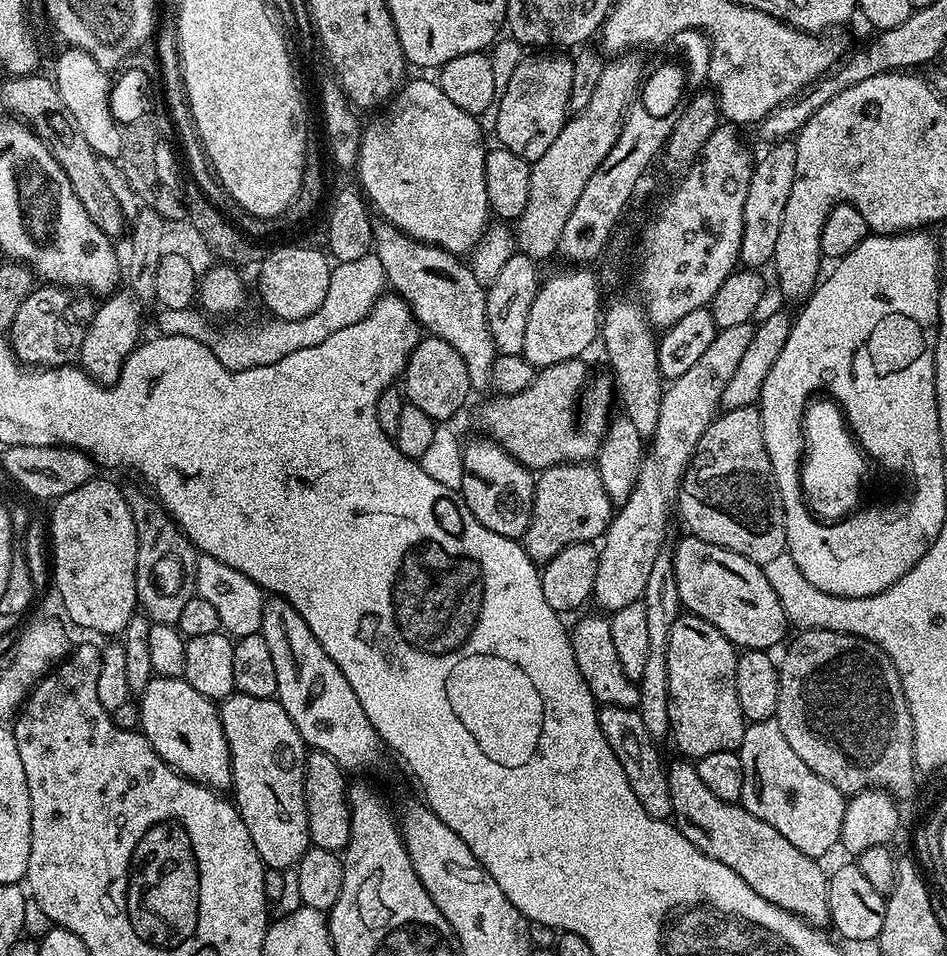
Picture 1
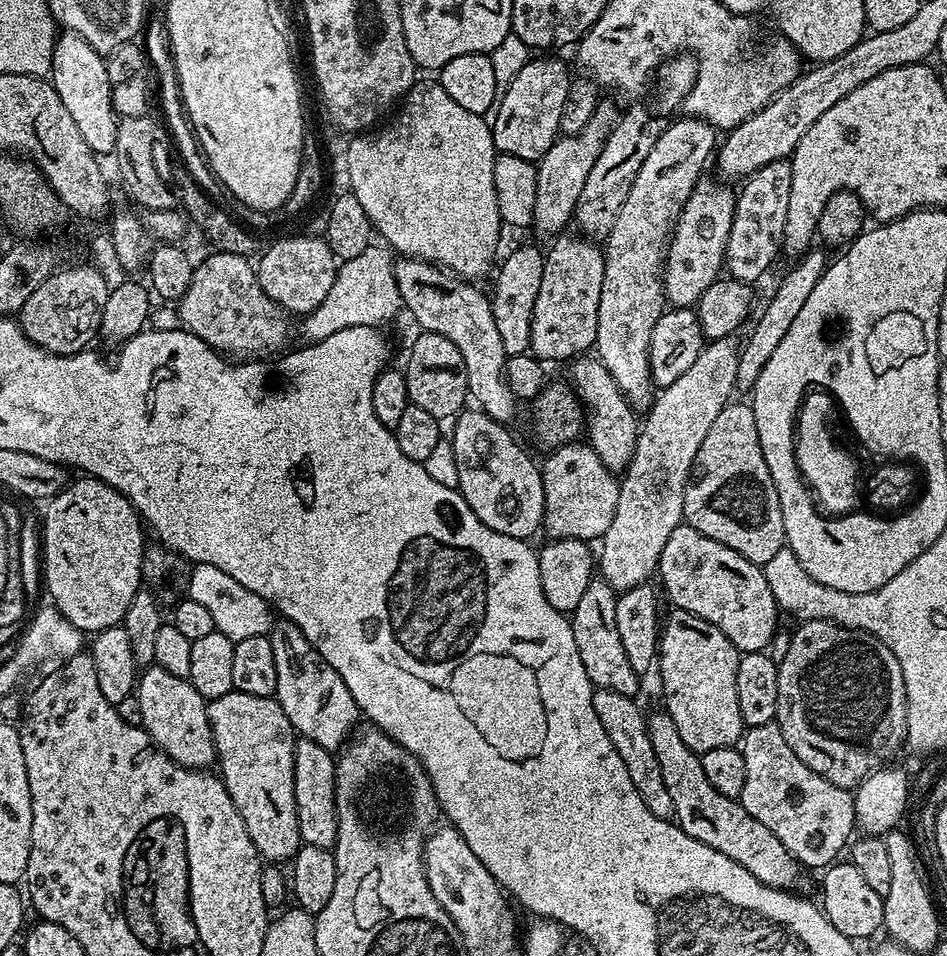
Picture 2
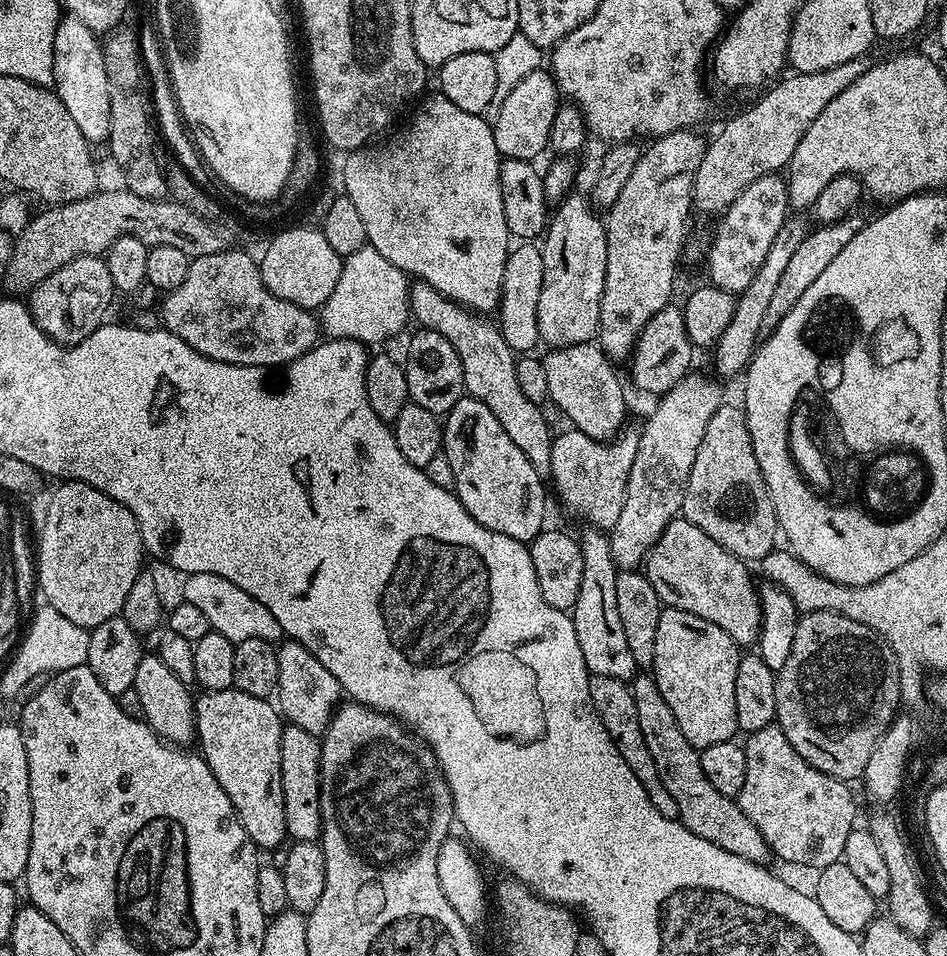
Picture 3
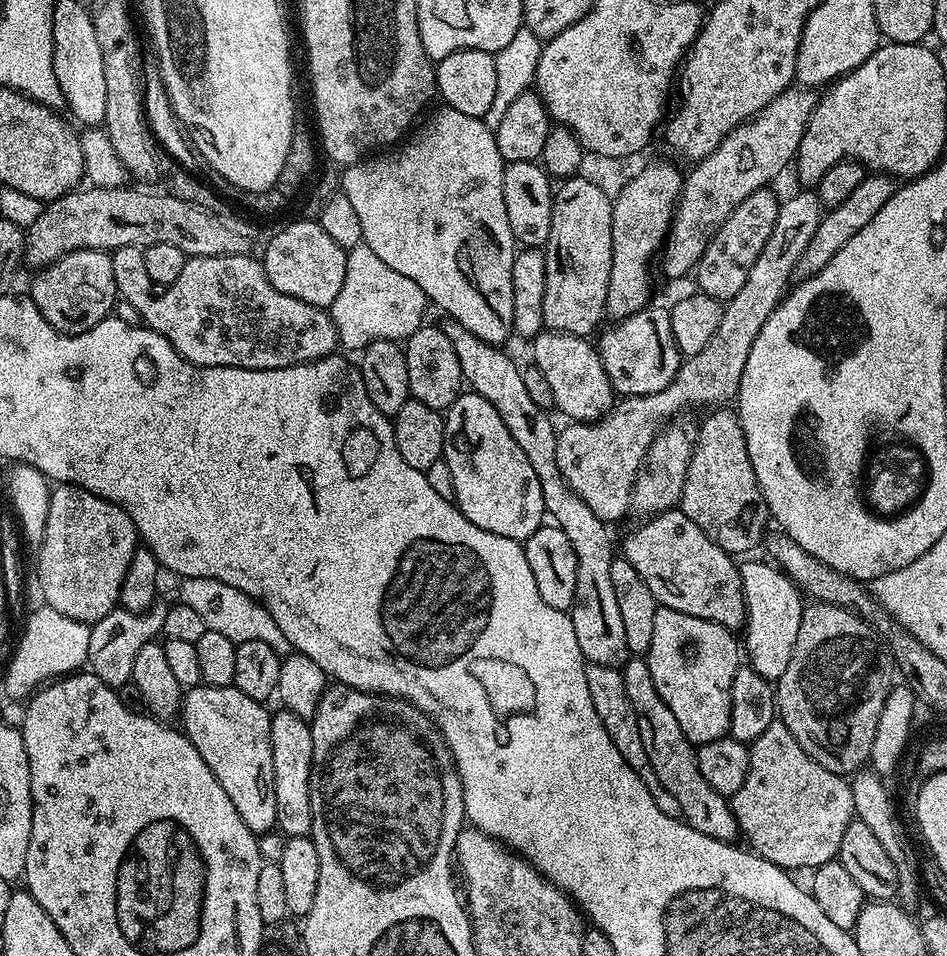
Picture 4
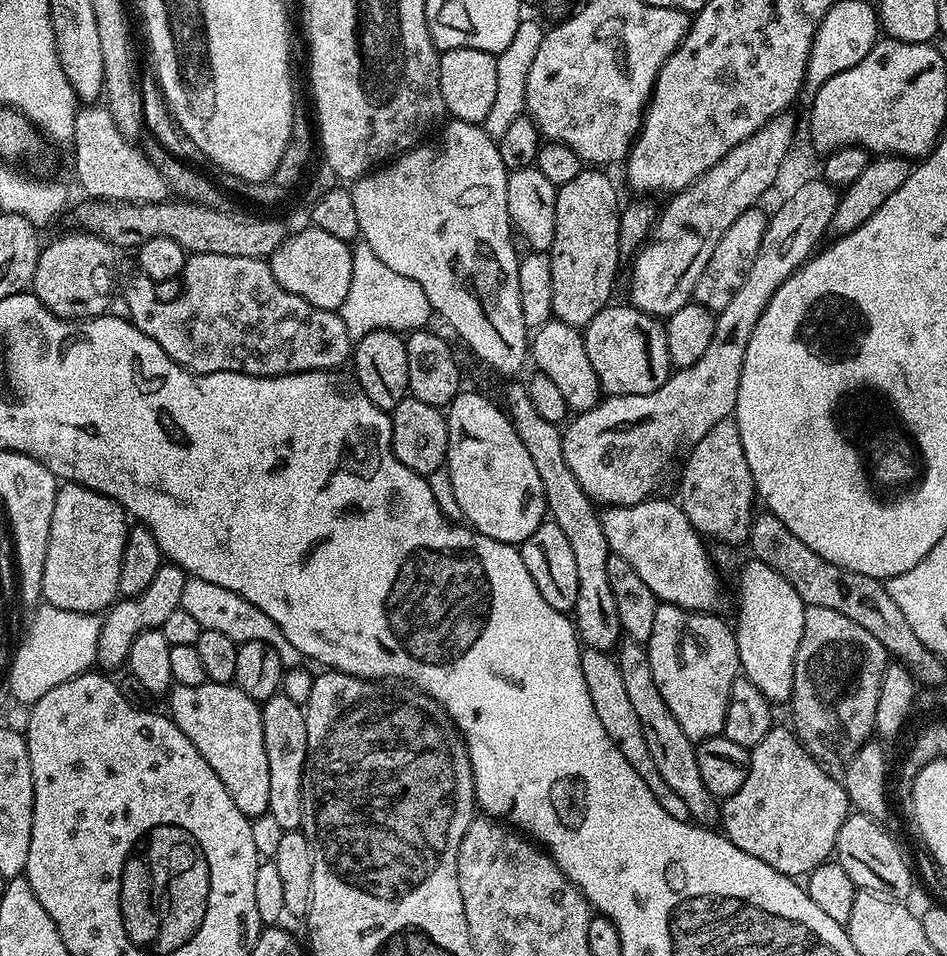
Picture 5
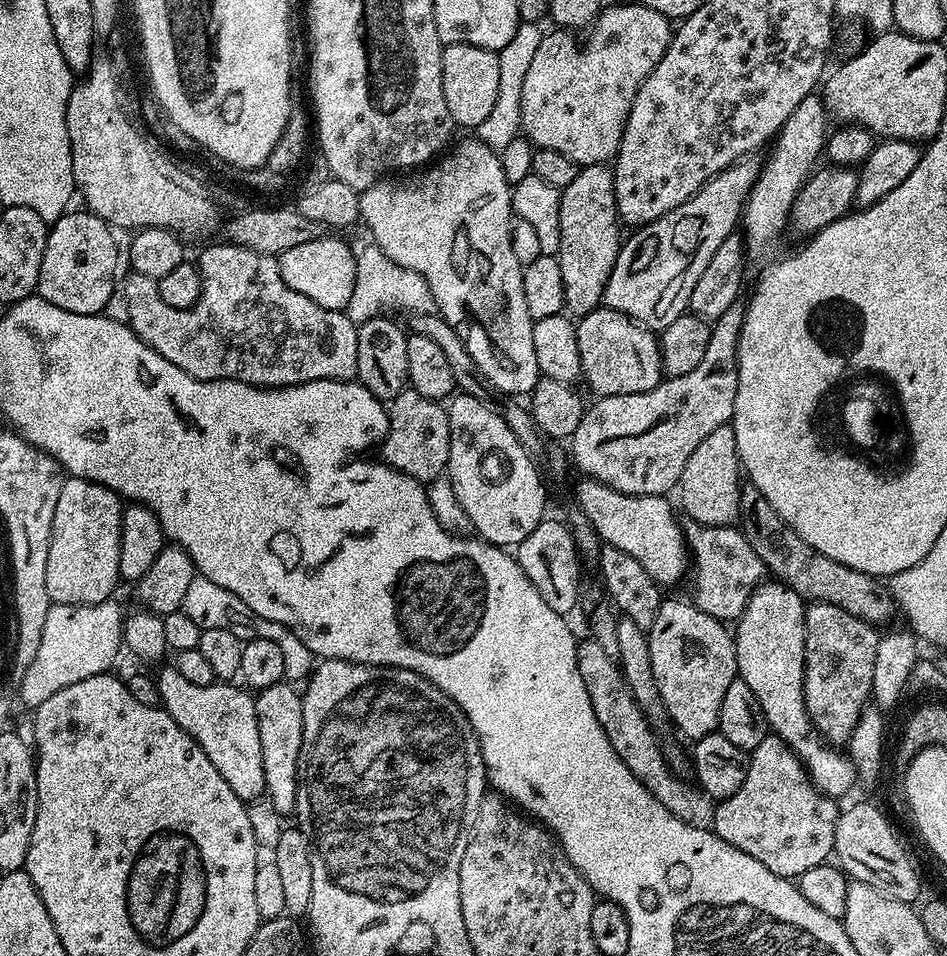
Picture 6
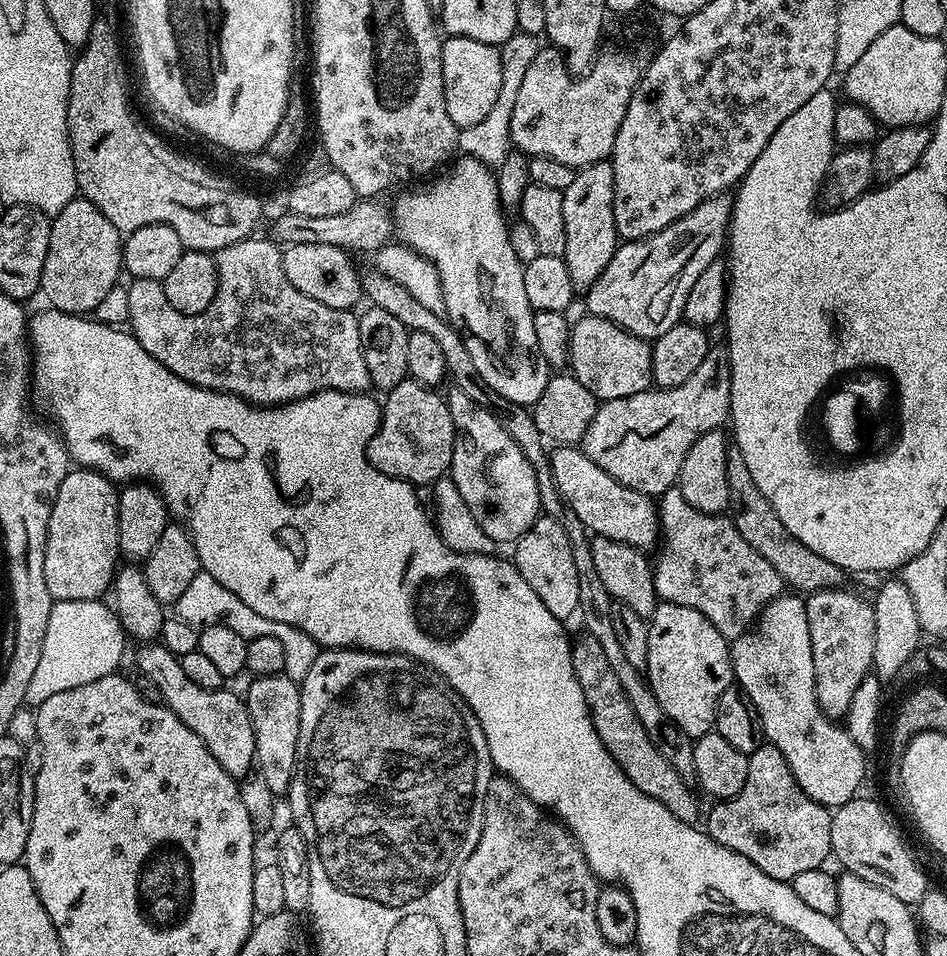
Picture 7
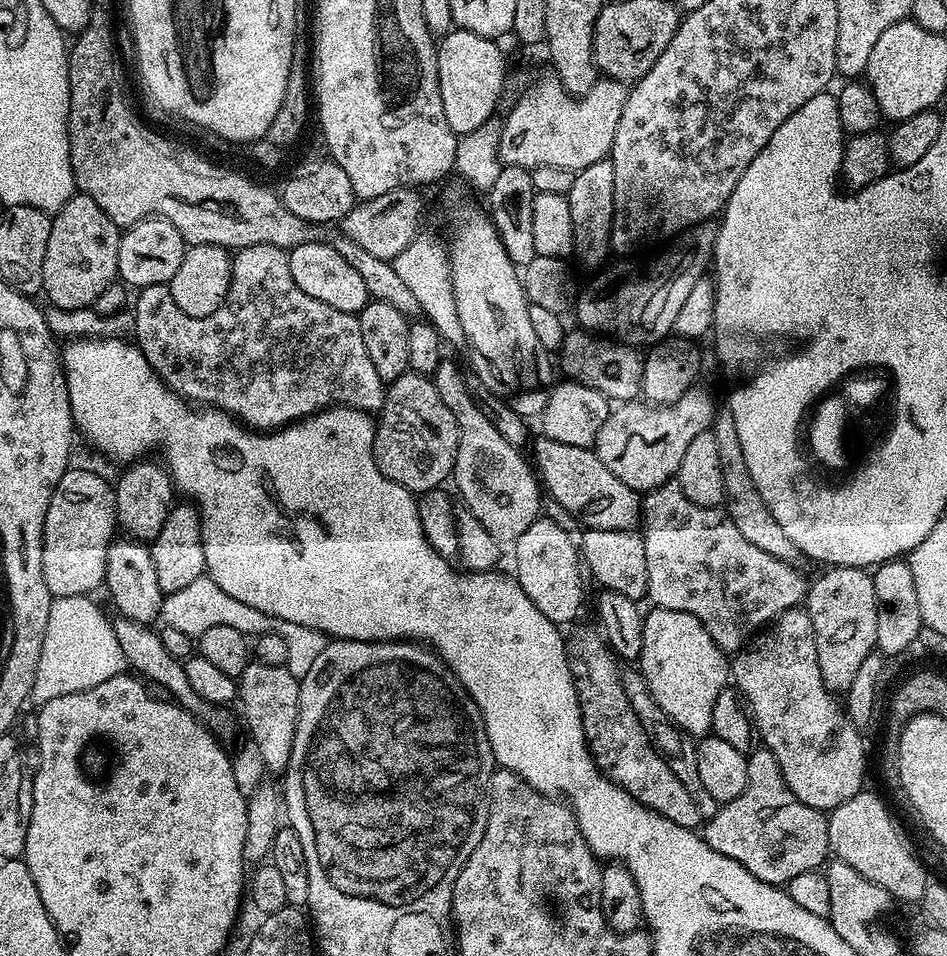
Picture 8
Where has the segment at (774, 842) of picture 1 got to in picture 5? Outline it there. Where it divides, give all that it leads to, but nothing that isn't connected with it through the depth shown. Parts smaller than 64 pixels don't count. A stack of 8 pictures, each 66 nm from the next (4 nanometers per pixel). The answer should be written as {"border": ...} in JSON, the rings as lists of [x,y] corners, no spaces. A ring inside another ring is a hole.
{"border":[[[635,642],[621,643],[616,661],[618,670],[622,670],[626,694],[642,722],[642,734],[646,737],[646,746],[650,746],[650,758],[654,758],[658,774],[662,774],[666,786],[670,786],[670,790],[674,790],[674,794],[678,794],[678,798],[686,802],[689,817],[693,821],[704,826],[711,825],[718,816],[717,797],[712,796],[710,790],[706,790],[698,774],[696,744],[690,738],[686,738],[686,734],[682,734],[682,726],[678,726],[674,714],[670,714],[670,706],[666,706],[662,694],[658,694],[658,686],[654,686],[654,673],[650,671],[647,647]]]}

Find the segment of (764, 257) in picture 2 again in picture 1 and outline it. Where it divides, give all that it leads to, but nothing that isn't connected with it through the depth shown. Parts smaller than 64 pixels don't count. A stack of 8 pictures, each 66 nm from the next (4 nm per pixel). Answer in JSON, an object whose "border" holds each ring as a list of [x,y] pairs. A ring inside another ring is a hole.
{"border":[[[795,139],[778,140],[767,145],[768,152],[764,152],[752,165],[750,190],[746,190],[746,210],[742,210],[742,244],[740,246],[739,263],[745,268],[753,270],[767,269],[772,262],[774,246],[778,246],[778,234],[782,230],[782,218],[786,214],[786,202],[790,202],[790,190],[796,181],[796,167],[798,154]]]}

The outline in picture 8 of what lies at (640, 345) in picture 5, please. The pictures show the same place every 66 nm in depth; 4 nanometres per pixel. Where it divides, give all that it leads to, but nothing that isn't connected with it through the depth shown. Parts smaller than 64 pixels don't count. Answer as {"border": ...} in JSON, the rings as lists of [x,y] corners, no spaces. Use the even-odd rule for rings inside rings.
{"border":[[[575,330],[576,332],[569,331],[567,335],[565,335],[563,342],[560,344],[558,349],[558,355],[560,355],[560,364],[558,360],[558,368],[564,371],[563,375],[567,377],[567,379],[573,380],[574,382],[578,382],[582,386],[590,386],[590,390],[598,390],[602,395],[608,397],[609,401],[612,402],[627,402],[629,400],[637,399],[641,395],[640,387],[642,386],[642,370],[644,369],[644,356],[641,355],[633,345],[630,344],[621,344],[618,340],[613,340],[611,338],[605,338],[599,334],[593,334],[587,330]]]}

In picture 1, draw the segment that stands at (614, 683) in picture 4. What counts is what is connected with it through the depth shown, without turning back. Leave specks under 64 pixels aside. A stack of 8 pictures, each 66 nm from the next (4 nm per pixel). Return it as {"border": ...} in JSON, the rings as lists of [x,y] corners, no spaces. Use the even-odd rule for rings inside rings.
{"border":[[[603,705],[599,709],[600,729],[606,734],[606,742],[610,742],[610,750],[614,750],[614,758],[618,758],[622,770],[626,773],[626,782],[630,782],[630,790],[634,790],[634,798],[642,802],[642,810],[655,820],[668,820],[672,816],[672,795],[668,785],[668,774],[665,761],[660,761],[660,752],[656,749],[657,741],[646,730],[639,711],[636,708]]]}

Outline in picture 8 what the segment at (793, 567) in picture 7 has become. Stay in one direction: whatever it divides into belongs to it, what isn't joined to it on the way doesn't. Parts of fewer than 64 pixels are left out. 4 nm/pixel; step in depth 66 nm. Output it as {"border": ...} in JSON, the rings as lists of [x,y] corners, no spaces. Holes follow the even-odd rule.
{"border":[[[726,406],[721,407],[712,418],[710,431],[714,434],[714,443],[718,446],[718,462],[722,466],[722,486],[724,487],[723,507],[730,522],[738,526],[738,530],[746,538],[746,542],[758,546],[758,550],[766,550],[766,554],[774,554],[787,564],[799,565],[802,554],[786,534],[782,534],[782,526],[774,522],[774,514],[770,514],[770,506],[762,502],[762,494],[758,494],[758,486],[754,486],[754,478],[750,478],[750,470],[746,470],[746,457],[742,454],[742,442],[738,442],[738,426],[734,426],[734,414]]]}

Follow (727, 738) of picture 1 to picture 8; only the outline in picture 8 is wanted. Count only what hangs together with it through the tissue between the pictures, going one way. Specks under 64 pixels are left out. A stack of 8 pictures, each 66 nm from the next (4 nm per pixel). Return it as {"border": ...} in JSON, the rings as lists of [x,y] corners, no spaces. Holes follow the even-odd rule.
{"border":[[[658,607],[651,611],[644,616],[639,670],[650,686],[650,694],[654,694],[654,702],[668,717],[689,736],[703,738],[712,731],[714,701],[730,684],[729,657],[694,614]]]}

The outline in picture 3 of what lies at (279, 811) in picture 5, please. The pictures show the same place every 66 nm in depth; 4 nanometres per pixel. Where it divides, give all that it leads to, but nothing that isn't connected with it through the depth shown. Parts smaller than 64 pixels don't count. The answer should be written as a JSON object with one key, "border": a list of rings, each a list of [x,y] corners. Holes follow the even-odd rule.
{"border":[[[288,724],[282,730],[280,751],[282,770],[282,798],[286,810],[286,830],[293,841],[319,841],[324,825],[320,809],[320,740],[317,733],[302,730],[302,726]]]}

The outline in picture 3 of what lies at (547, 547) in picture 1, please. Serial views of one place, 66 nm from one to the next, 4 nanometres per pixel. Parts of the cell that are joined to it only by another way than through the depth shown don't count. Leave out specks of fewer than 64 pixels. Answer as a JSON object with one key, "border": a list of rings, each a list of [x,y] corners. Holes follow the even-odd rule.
{"border":[[[631,426],[616,433],[611,442],[595,440],[575,430],[567,430],[555,437],[550,450],[550,484],[556,487],[560,500],[576,516],[581,516],[593,528],[610,530],[622,514],[622,502],[626,498],[626,482],[630,478],[630,466],[634,466],[634,454],[638,454],[639,431]]]}

